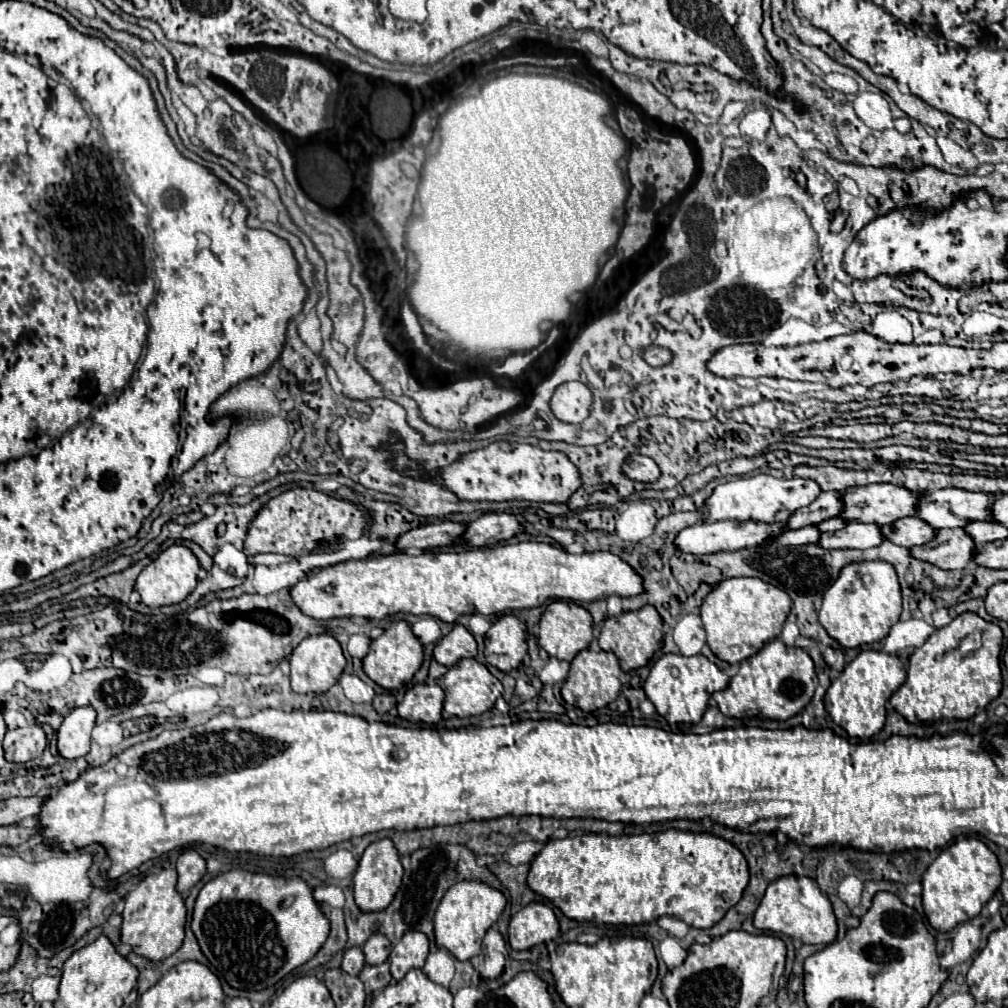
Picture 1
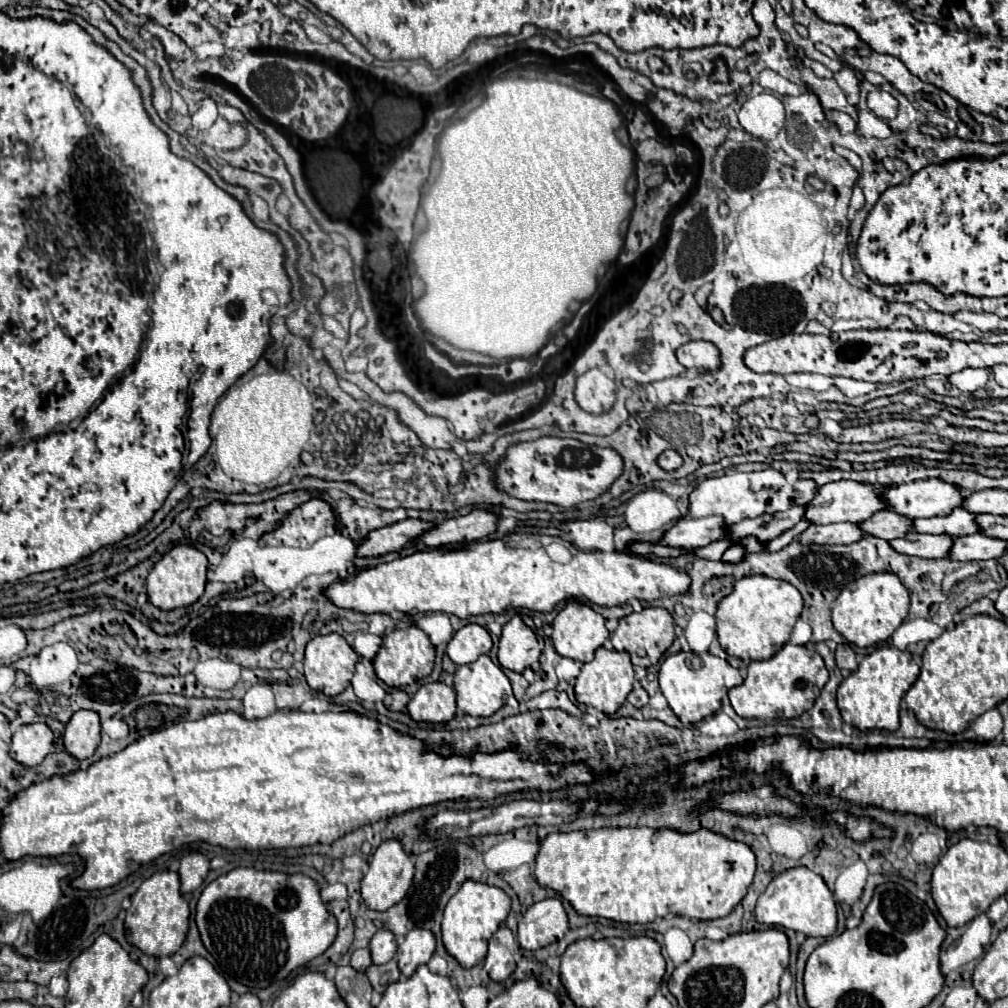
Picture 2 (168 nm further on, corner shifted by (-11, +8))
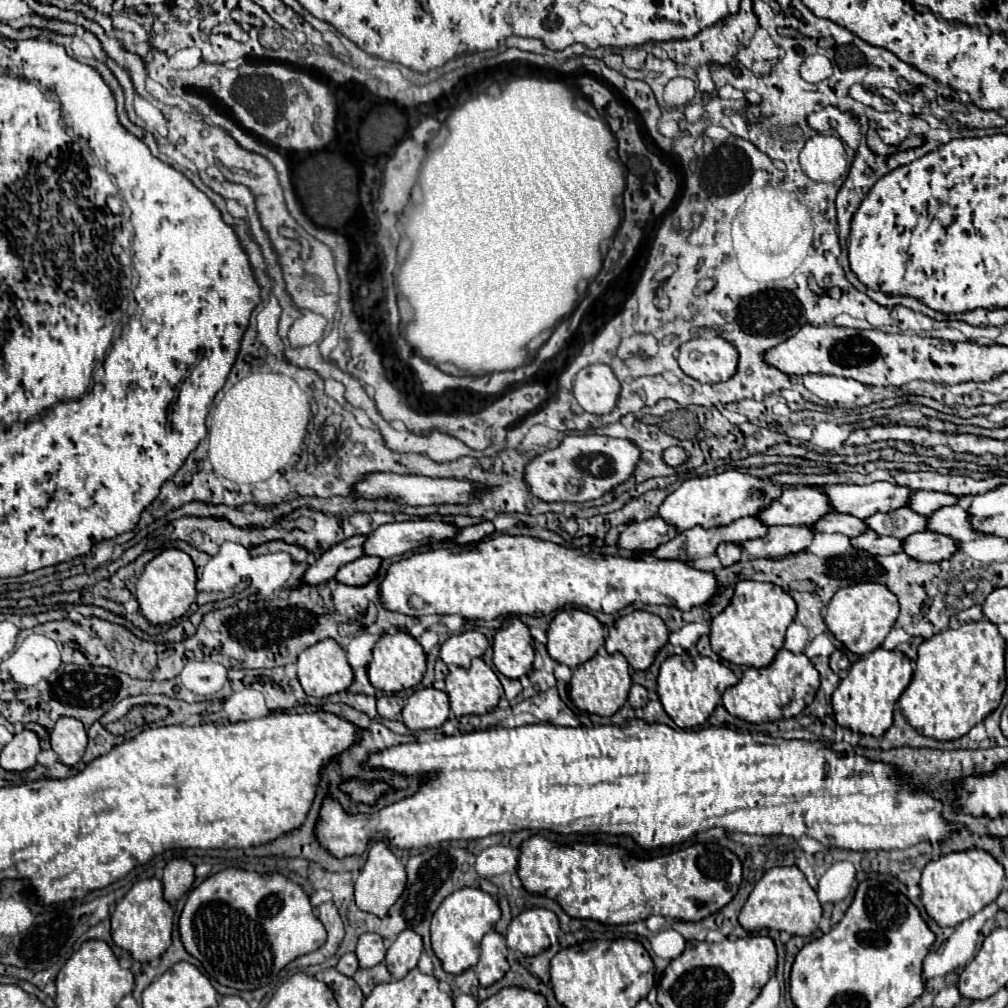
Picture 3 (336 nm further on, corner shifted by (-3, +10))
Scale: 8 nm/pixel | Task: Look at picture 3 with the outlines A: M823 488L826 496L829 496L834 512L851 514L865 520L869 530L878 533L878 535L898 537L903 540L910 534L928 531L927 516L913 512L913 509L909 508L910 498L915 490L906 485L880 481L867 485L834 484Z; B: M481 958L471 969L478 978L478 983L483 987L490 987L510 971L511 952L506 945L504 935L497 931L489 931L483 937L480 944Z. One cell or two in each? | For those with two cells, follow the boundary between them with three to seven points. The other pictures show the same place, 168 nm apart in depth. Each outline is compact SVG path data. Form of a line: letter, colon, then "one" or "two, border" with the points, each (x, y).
A: two, border (908, 507), (894, 508), (887, 512), (877, 511), (864, 519)
B: one

